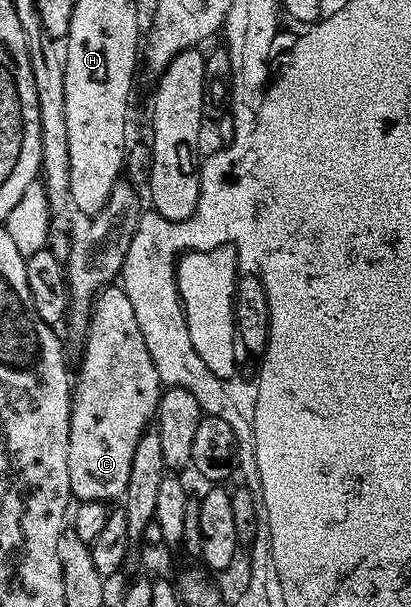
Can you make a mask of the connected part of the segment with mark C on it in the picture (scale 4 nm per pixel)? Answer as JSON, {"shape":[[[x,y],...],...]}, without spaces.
{"shape":[[[109,286],[96,298],[92,308],[92,324],[86,337],[84,365],[80,368],[80,381],[74,384],[72,425],[70,426],[70,486],[73,497],[85,504],[119,501],[130,486],[130,470],[134,470],[134,454],[138,442],[155,421],[165,385],[160,383],[158,366],[146,346],[146,338],[138,326],[138,314],[124,293],[123,287]]]}

